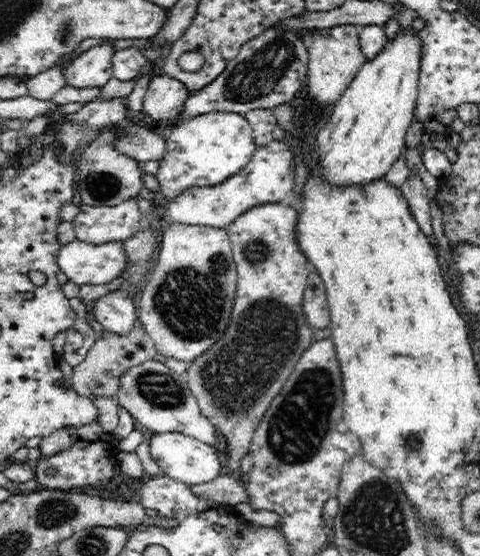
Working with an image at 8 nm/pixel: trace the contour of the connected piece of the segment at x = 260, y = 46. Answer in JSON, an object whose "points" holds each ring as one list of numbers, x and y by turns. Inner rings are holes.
{"points":[[280,21,280,23,264,30,258,37,244,43,240,47,237,56,227,63,225,70,218,78,211,81,205,88,187,97,184,109,180,111,176,119,170,121,172,126,175,128,196,116,208,112,220,111,245,114,250,110,271,110,276,105,290,102,307,80,309,53,308,48,304,45,302,33,298,30,286,28,284,21]]}

